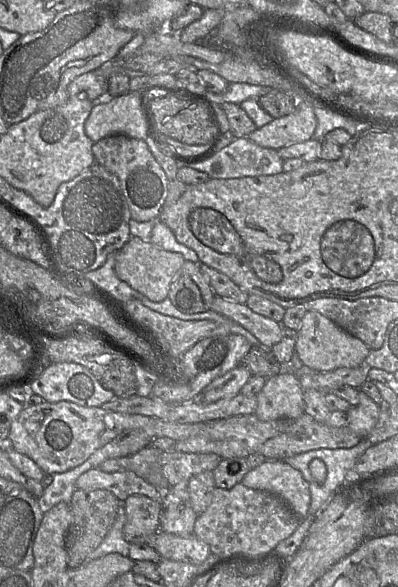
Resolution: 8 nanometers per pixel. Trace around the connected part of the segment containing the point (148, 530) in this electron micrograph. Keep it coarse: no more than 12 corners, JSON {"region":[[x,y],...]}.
{"region":[[144,495],[124,502],[123,538],[147,544],[159,531],[161,503]]}

